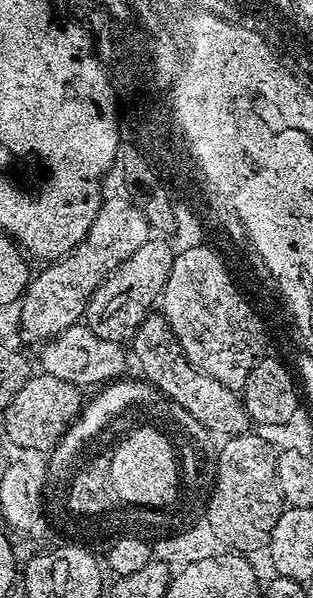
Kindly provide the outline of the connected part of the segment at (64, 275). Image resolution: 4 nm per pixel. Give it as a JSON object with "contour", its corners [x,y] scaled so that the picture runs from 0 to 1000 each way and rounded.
{"contour":[[[406,328],[335,329],[288,385],[272,398],[220,425],[179,436],[157,436],[137,448],[99,460],[77,495],[58,507],[64,517],[64,559],[89,572],[141,575],[173,567],[204,550],[252,540],[281,512],[281,497],[454,408],[479,396],[479,380],[466,361]]]}

